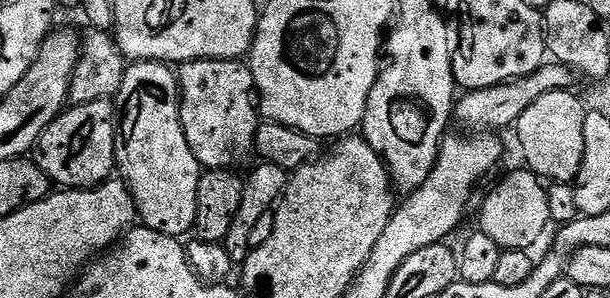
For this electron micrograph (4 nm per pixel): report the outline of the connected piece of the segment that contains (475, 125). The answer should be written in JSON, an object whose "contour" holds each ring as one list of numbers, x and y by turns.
{"contour":[[544,63,541,68,533,71,533,75,528,77,522,77,516,81,506,81,503,85,464,92,455,102,454,124,456,126,459,124,463,128,460,130,470,131,472,134,498,134,499,129,507,129,510,125,512,128,521,119,521,115,525,115,529,106,537,103,537,99,541,99,541,95,549,95,553,91,562,89,570,90,574,81,577,81,576,74,567,66,558,63]]}

